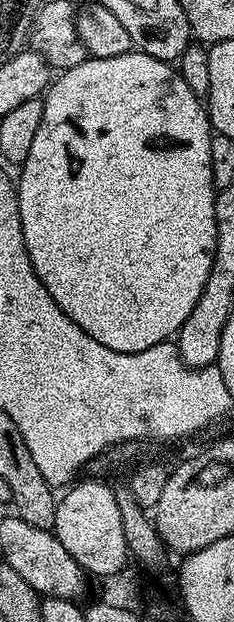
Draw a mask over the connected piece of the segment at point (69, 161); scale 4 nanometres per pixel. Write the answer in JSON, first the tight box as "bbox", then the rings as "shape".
{"bbox":[16,49,218,353],"shape":[[[135,49],[122,57],[85,59],[82,65],[63,72],[49,86],[43,100],[42,125],[38,125],[38,133],[30,144],[30,154],[19,168],[20,179],[18,175],[16,183],[22,237],[38,281],[46,285],[46,293],[54,297],[58,309],[62,309],[74,325],[94,337],[98,345],[106,345],[106,349],[114,349],[118,353],[138,353],[142,349],[150,349],[150,345],[169,342],[179,332],[186,317],[190,317],[190,309],[198,305],[198,297],[202,297],[202,289],[206,285],[206,277],[210,277],[212,259],[216,255],[218,191],[212,185],[211,139],[214,132],[207,106],[201,96],[194,94],[190,85],[186,85],[171,62],[155,59]]]}

